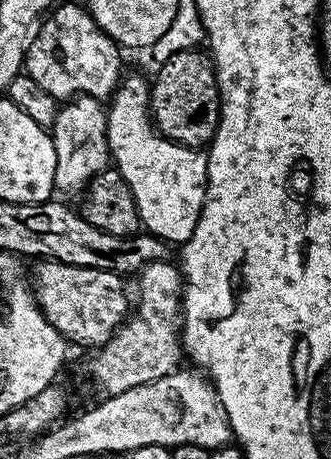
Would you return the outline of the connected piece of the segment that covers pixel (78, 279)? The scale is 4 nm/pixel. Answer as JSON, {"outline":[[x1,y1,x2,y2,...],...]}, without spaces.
{"outline":[[39,259,32,272,33,294,42,313,48,318,52,326,71,345,83,344,89,350,97,350,114,337,114,331,120,328,132,312,132,296,126,293,127,277,120,272,100,270,99,268,85,268,72,266,59,260]]}

